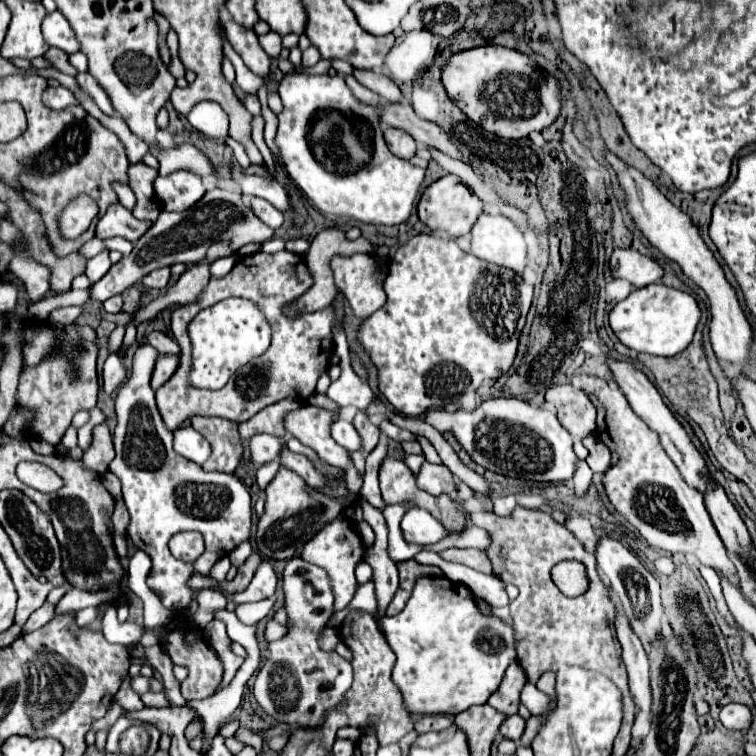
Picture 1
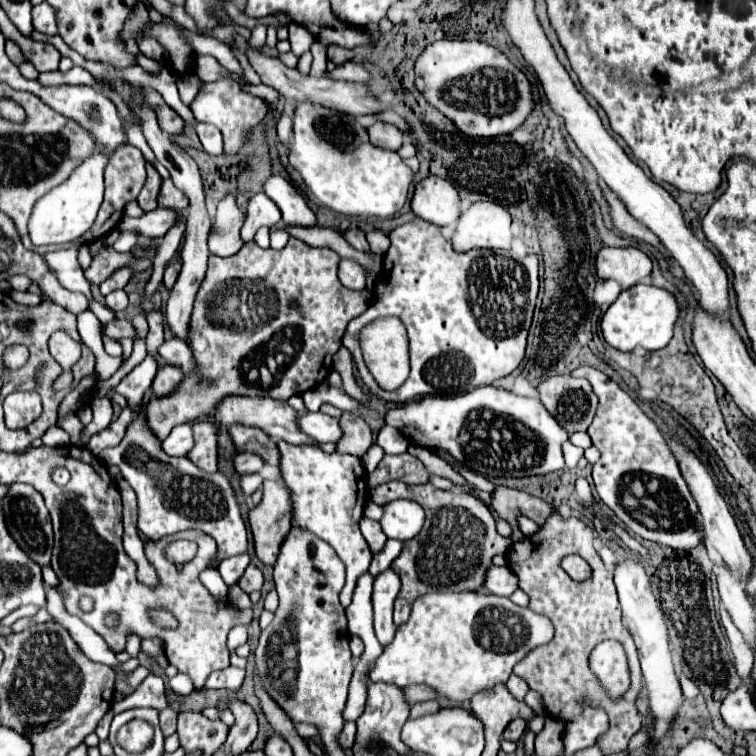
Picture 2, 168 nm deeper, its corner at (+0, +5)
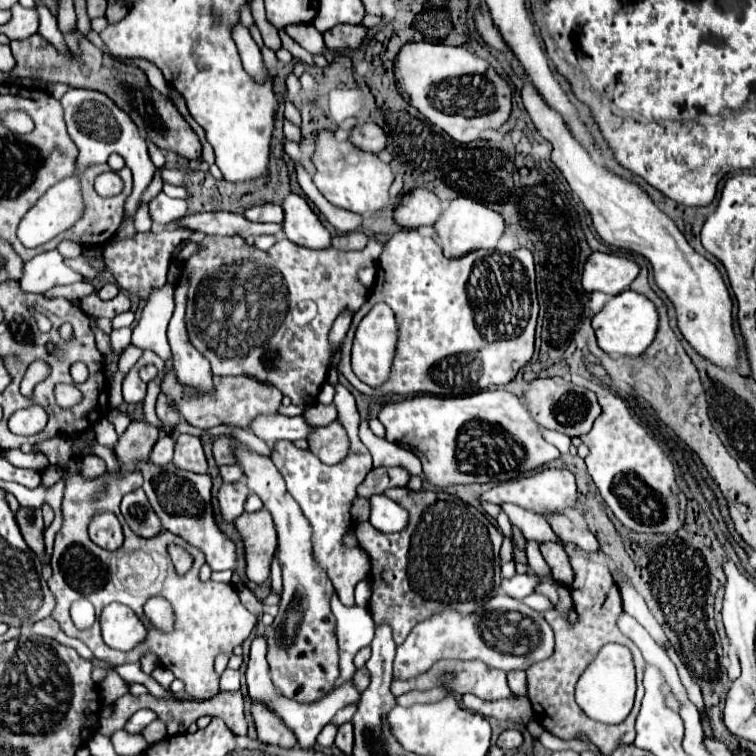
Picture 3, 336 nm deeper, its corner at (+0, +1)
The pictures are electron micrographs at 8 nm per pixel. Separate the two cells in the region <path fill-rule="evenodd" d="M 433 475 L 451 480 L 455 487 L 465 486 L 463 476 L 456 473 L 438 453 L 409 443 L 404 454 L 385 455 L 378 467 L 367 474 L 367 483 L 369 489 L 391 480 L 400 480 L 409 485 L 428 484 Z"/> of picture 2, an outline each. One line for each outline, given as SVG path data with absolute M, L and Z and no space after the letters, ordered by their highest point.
M409 443L407 452L412 453L413 456L416 456L416 458L425 463L425 466L432 475L447 478L455 484L455 487L464 488L463 476L456 473L438 453L432 452L430 448L413 443Z
M405 452L398 455L385 455L378 467L367 474L367 483L369 489L391 480L400 480L409 485L419 485L428 484L431 476L433 475L425 463L413 456L412 453Z

